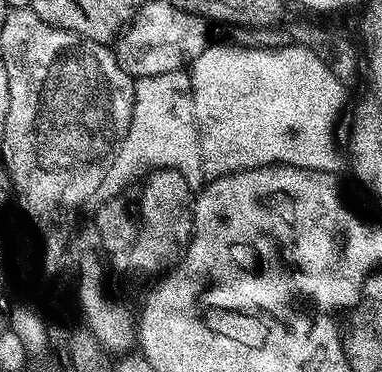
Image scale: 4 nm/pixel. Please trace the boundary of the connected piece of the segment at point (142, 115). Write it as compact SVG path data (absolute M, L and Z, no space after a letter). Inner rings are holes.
M171 73L157 74L154 77L143 77L135 80L134 85L134 105L133 105L133 117L130 119L129 129L126 130L125 137L118 143L115 154L111 156L110 165L106 167L105 175L102 177L101 185L99 186L98 194L102 198L116 198L120 196L125 187L135 182L137 179L142 180L146 173L152 173L159 170L172 170L178 171L186 181L187 187L191 190L200 190L203 186L206 186L209 181L209 173L206 172L206 159L207 155L203 155L203 123L199 123L199 107L195 107L195 79L193 79L193 107L177 107L177 75Z

